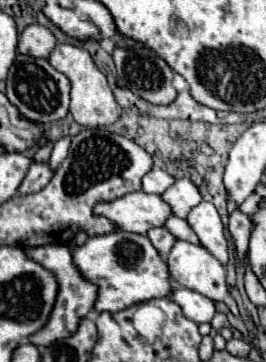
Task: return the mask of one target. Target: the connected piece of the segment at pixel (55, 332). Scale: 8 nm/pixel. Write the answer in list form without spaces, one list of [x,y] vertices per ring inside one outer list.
[[[41,245],[41,247],[25,247],[23,249],[25,255],[29,259],[33,259],[35,263],[39,263],[41,267],[45,267],[47,271],[51,271],[57,279],[57,299],[55,305],[51,309],[51,315],[47,319],[47,323],[33,335],[29,335],[29,341],[33,345],[51,345],[53,341],[73,333],[73,329],[77,329],[77,321],[81,321],[81,317],[85,317],[91,309],[93,309],[93,297],[97,297],[97,287],[89,285],[89,281],[85,281],[81,277],[81,273],[77,273],[77,269],[73,269],[73,261],[71,261],[71,253],[65,245]]]

